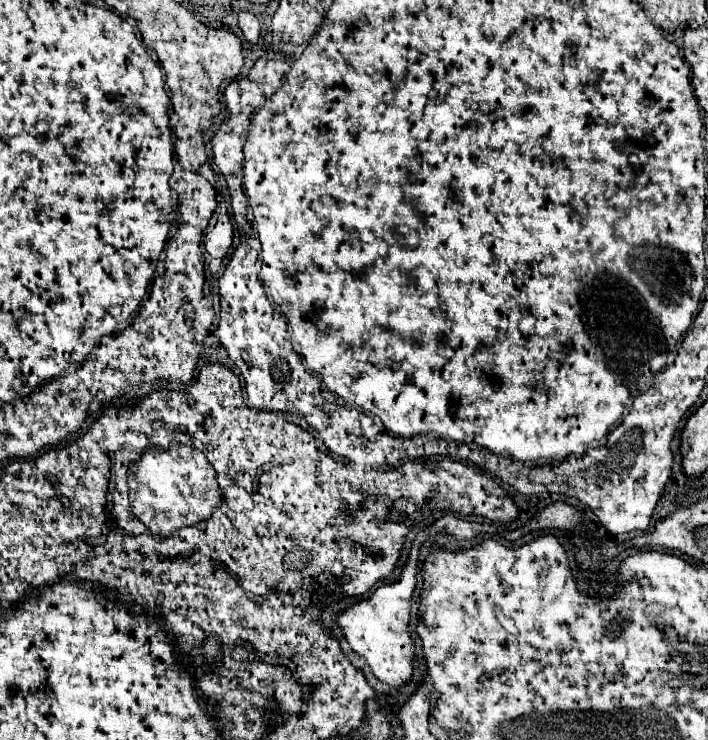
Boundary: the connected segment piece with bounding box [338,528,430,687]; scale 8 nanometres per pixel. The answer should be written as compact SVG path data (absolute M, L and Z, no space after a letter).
M429 528L416 535L412 543L408 565L402 569L398 581L394 581L392 585L380 585L376 589L376 595L356 601L354 605L350 605L346 611L338 615L338 625L342 627L350 647L368 661L376 679L380 679L382 683L388 683L390 687L400 687L412 681L416 651L414 651L414 643L408 633L410 601L412 601L412 593L417 584L416 575L423 565L420 562L419 550L429 536Z

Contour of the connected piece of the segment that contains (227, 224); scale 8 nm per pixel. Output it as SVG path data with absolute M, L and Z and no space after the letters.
M220 206L218 214L218 221L216 221L214 229L204 237L210 269L220 269L233 240L234 229L227 208Z

